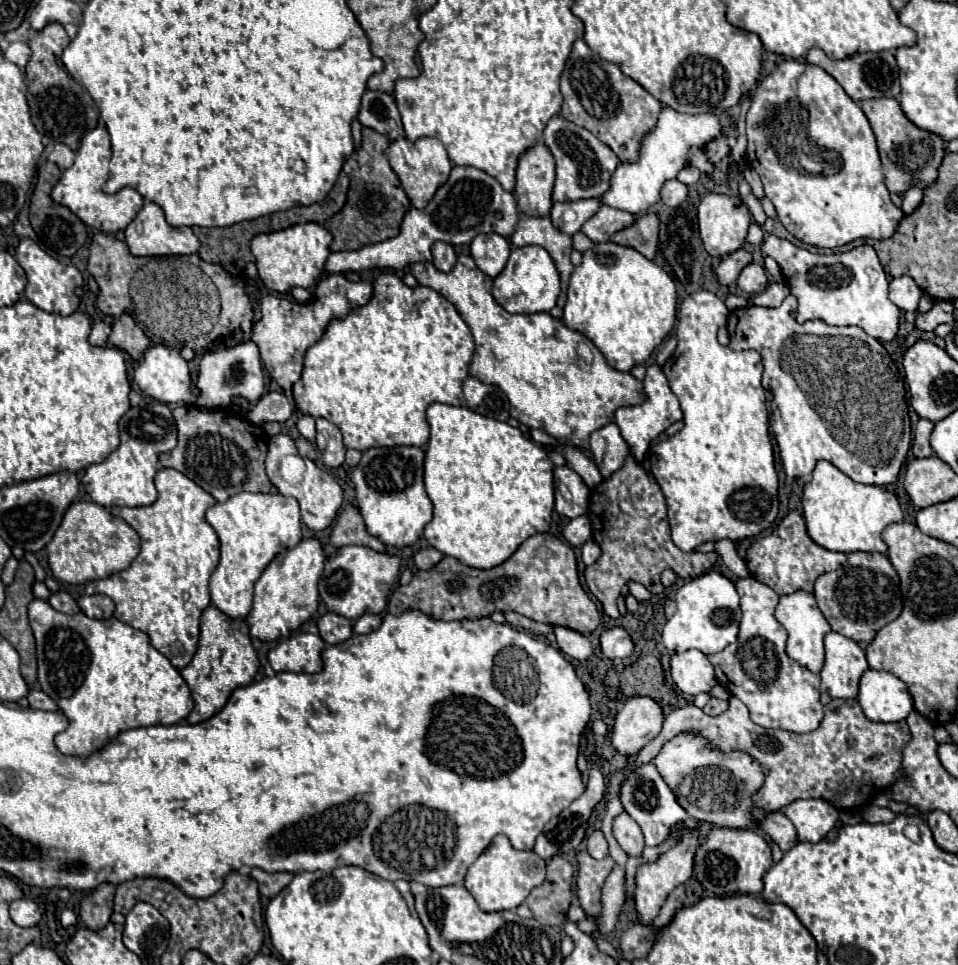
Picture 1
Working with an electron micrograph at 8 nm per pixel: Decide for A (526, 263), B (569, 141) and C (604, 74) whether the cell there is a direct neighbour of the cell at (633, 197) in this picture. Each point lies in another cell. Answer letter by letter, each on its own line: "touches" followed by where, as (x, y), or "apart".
A: apart
B: touches (610, 180)
C: touches (642, 138)

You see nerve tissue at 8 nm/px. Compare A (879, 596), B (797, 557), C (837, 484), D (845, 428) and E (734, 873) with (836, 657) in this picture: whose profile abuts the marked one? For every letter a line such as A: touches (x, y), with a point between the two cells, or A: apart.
A: touches (847, 637)
B: apart
C: apart
D: apart
E: apart

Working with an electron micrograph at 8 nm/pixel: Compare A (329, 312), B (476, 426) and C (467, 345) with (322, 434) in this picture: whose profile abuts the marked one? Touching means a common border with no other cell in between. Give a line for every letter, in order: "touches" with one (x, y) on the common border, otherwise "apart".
A: apart
B: apart
C: touches (337, 428)

